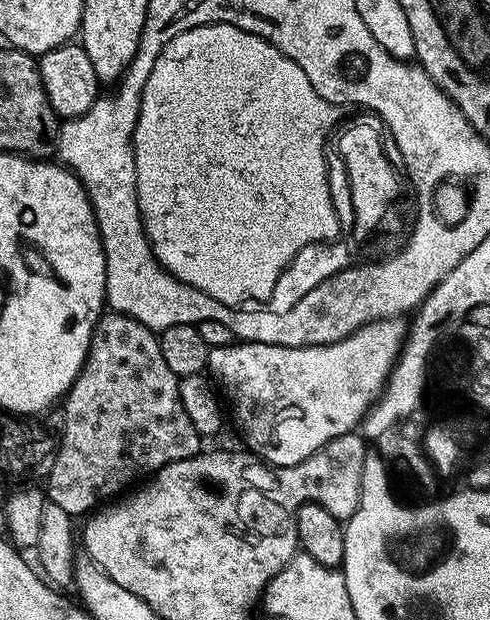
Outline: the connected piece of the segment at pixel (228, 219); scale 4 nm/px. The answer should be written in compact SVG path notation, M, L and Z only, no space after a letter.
M208 22L206 26L194 26L185 32L181 32L177 36L173 36L173 40L169 40L169 44L165 44L161 56L157 56L157 64L153 64L153 72L149 72L149 80L145 83L145 92L141 96L141 112L139 113L137 124L135 125L135 132L131 136L131 144L135 147L135 171L137 172L137 204L139 205L139 215L143 221L143 227L147 233L147 238L151 242L151 251L155 253L155 258L159 261L160 266L162 266L171 277L177 279L178 282L184 282L193 288L197 288L201 292L205 292L205 296L213 296L213 300L221 300L221 304L225 304L226 306L239 308L244 304L266 303L273 292L273 288L277 284L278 277L281 276L281 272L284 272L286 266L297 256L297 252L301 251L301 248L304 248L307 244L330 242L340 237L339 214L335 211L334 200L331 199L331 182L327 179L327 154L323 151L323 145L325 145L326 142L328 145L329 135L336 129L337 123L340 121L340 119L338 120L339 114L341 114L340 107L336 106L334 102L325 100L315 91L313 84L309 84L309 76L305 76L305 72L301 72L301 68L298 64L291 62L289 56L285 56L276 46L269 44L261 36L257 36L253 32L245 32L233 24Z

